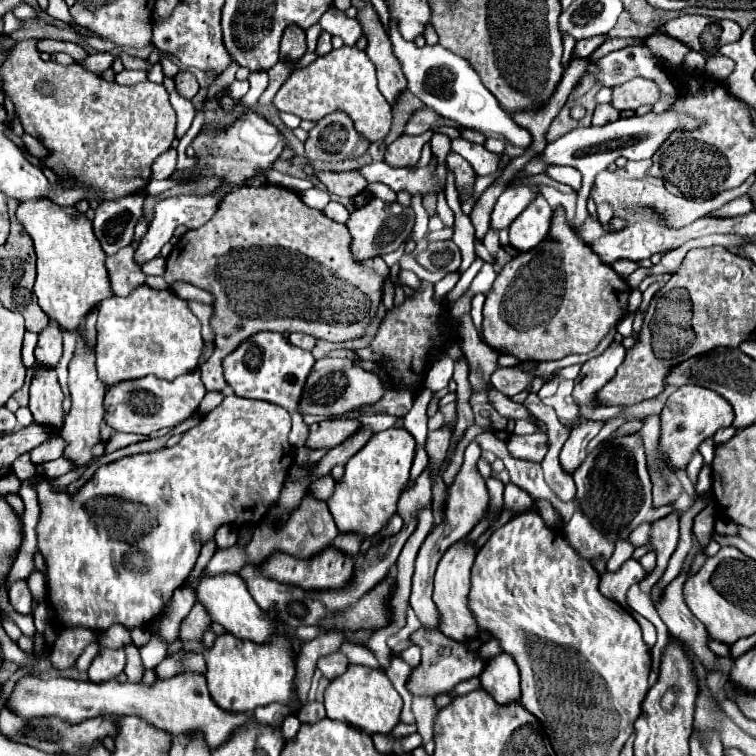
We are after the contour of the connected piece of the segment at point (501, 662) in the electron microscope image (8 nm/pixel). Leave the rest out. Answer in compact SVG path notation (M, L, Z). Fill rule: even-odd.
M498 653L496 657L490 657L480 673L480 685L498 703L518 701L520 699L520 679L518 679L516 661L512 661L508 653Z

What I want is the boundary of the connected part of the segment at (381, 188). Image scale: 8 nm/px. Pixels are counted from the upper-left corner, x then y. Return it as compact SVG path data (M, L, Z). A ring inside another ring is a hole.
M370 183L366 187L366 191L372 193L374 197L380 197L382 201L396 201L396 193L388 185L384 185L384 183Z

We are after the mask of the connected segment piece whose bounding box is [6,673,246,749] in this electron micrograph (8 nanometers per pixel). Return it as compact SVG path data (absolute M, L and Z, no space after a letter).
M184 673L184 675L174 675L170 679L158 681L152 687L140 685L140 683L118 683L116 679L104 681L104 683L94 683L94 681L72 681L72 679L52 679L44 681L40 677L28 675L22 677L16 685L12 695L6 701L6 707L24 717L60 717L62 721L68 723L82 723L90 717L98 715L138 715L144 721L168 729L174 735L186 735L192 731L202 731L210 749L216 749L222 745L228 735L234 731L236 725L244 723L244 713L228 713L220 709L206 685L204 673Z

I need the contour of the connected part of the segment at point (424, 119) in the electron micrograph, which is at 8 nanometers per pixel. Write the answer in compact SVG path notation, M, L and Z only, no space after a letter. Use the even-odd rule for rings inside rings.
M418 109L418 111L410 117L410 121L406 123L404 135L422 135L422 133L430 131L432 125L434 125L436 121L440 121L440 119L442 119L442 117L440 117L436 111L432 111L432 109Z

